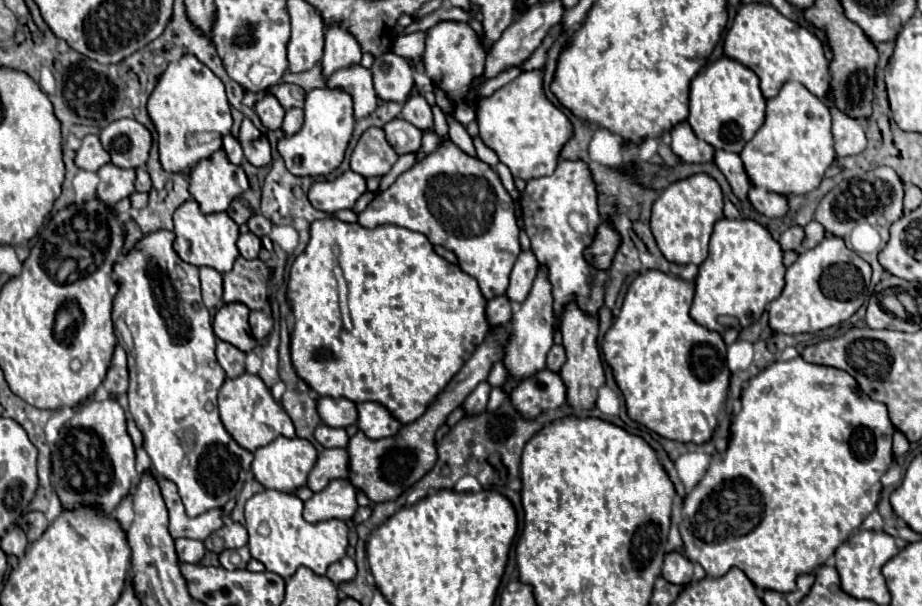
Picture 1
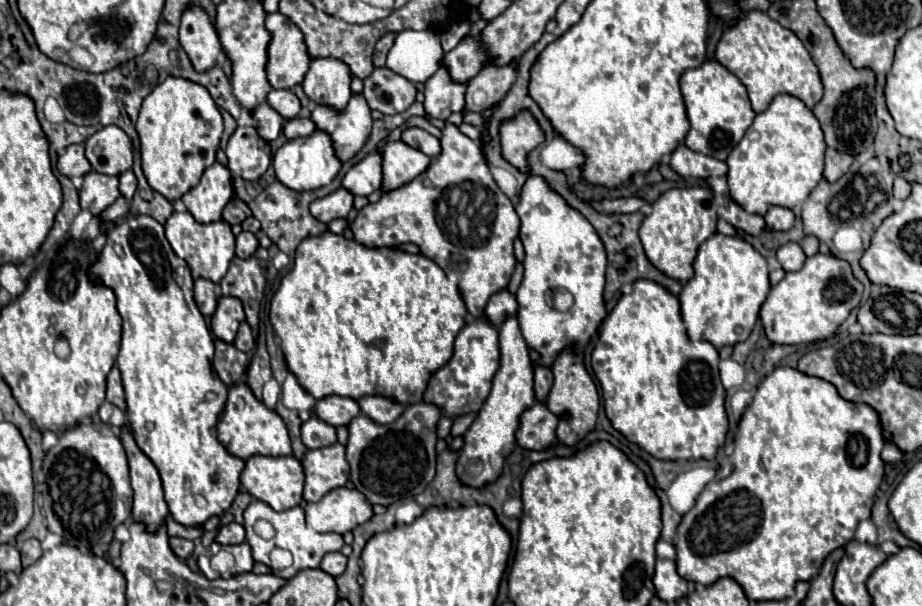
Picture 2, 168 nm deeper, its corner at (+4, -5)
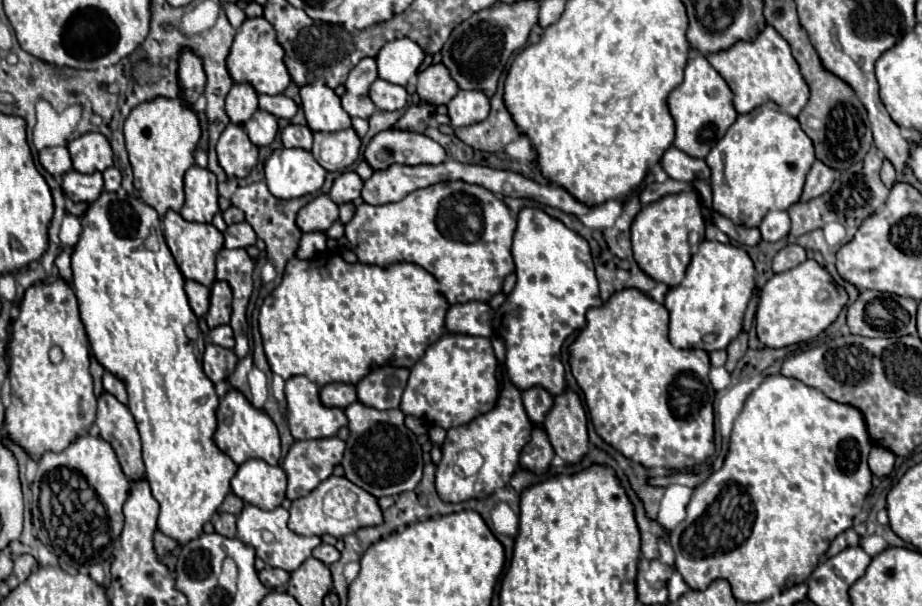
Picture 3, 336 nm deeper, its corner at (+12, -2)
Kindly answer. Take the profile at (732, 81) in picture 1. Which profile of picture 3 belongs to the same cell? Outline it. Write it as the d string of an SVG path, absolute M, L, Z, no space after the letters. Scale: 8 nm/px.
M694 57L684 69L684 81L666 99L668 111L676 125L674 147L682 149L690 157L704 159L708 151L724 137L726 129L736 121L738 113L732 105L732 91L720 73L706 61L706 57Z

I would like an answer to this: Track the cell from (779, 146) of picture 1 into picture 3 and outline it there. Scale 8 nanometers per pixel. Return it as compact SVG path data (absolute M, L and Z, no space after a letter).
M764 103L746 115L738 115L722 141L704 159L712 173L712 207L734 225L758 227L768 211L788 209L800 199L814 159L810 137L778 105Z

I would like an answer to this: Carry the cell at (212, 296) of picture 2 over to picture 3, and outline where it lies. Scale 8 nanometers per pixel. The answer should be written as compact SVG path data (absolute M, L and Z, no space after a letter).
M186 281L184 291L186 291L186 295L188 295L188 303L190 303L192 311L194 311L198 317L206 315L208 303L210 303L210 289L204 287L204 285L200 285L200 283L196 283L196 281Z

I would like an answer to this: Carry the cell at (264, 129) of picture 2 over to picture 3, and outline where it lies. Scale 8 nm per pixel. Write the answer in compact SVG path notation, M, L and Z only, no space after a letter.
M256 111L246 123L244 129L250 137L250 141L254 141L254 145L262 147L262 145L270 145L278 133L278 121L274 115L266 113L266 111Z

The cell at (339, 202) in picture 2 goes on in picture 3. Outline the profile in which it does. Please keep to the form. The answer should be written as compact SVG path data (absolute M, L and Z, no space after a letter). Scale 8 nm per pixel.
M320 195L312 199L298 211L296 225L302 233L312 231L328 231L328 227L338 219L338 205L330 201L328 195Z

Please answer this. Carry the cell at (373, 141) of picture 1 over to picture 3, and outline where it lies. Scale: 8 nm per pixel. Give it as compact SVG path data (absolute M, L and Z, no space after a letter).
M348 171L348 173L342 173L342 175L334 181L328 197L330 197L336 205L342 205L342 203L352 203L352 201L356 201L356 199L360 197L360 191L362 191L362 179L360 179L354 171Z

